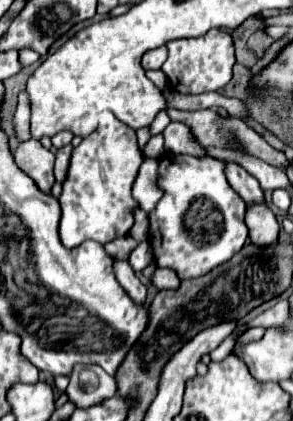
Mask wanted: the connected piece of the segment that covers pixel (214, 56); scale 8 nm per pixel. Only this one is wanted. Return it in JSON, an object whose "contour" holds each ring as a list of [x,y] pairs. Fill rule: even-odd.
{"contour":[[[211,28],[207,34],[197,36],[197,38],[183,38],[183,40],[173,40],[167,44],[169,56],[161,70],[165,72],[169,86],[177,92],[189,92],[189,94],[201,94],[201,92],[211,92],[219,90],[231,80],[231,70],[233,64],[237,62],[235,58],[235,44],[231,34],[227,34],[221,28]]]}

